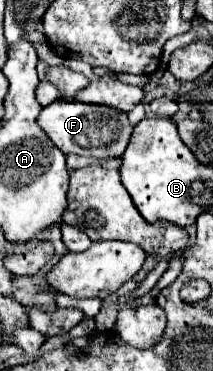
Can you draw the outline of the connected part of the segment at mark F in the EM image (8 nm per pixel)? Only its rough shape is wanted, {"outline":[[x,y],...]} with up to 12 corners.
{"outline":[[54,101],[38,123],[64,155],[122,157],[134,125],[114,107]]}

